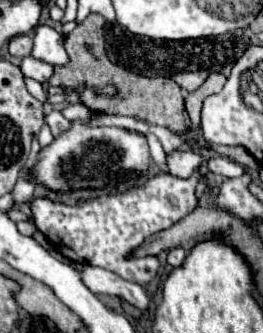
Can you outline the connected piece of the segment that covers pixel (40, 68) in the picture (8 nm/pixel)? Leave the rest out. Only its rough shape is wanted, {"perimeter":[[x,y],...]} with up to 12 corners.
{"perimeter":[[24,57],[20,69],[26,77],[48,83],[52,65]]}

